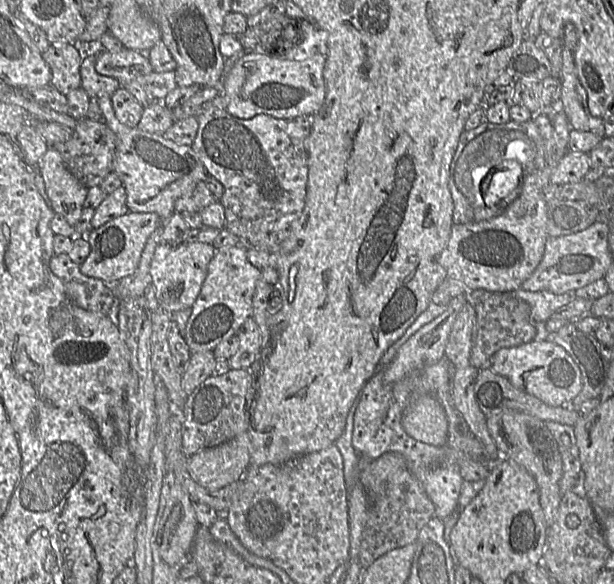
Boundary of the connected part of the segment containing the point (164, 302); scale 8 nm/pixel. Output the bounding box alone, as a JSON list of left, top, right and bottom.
[150,242,215,314]

